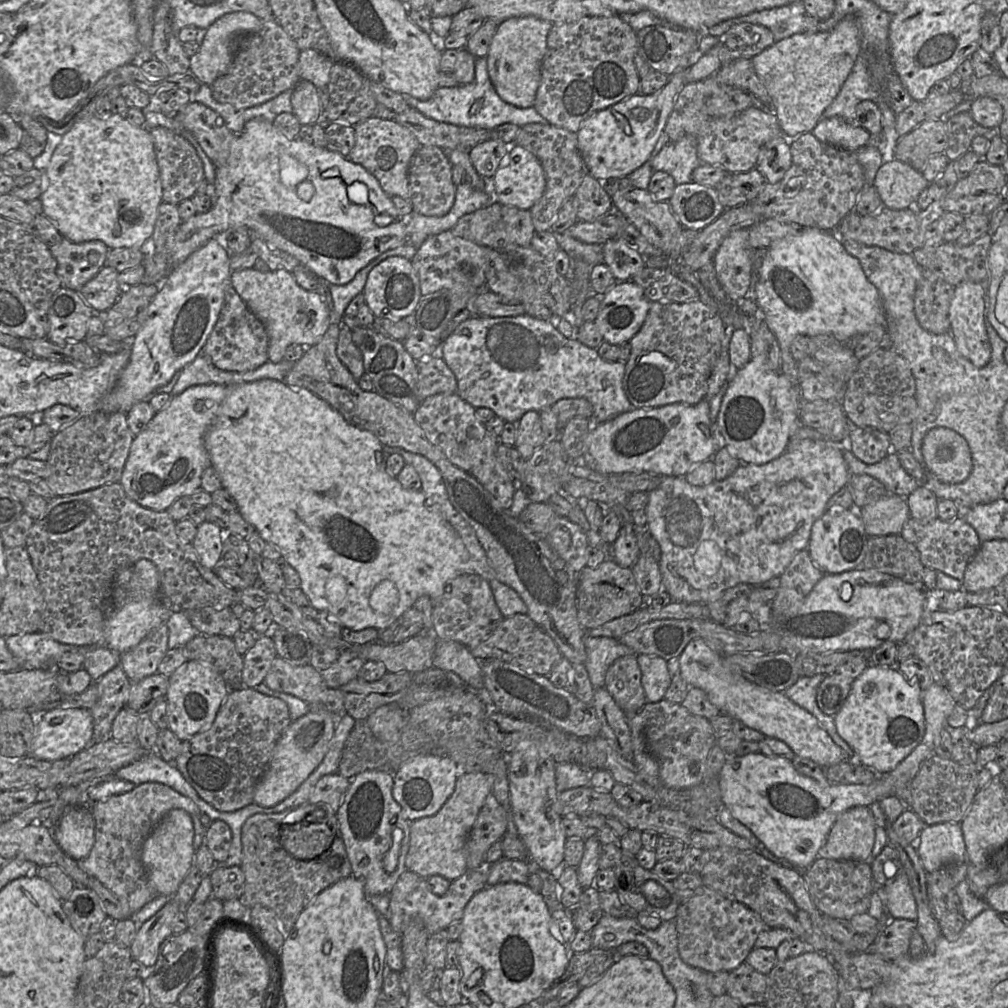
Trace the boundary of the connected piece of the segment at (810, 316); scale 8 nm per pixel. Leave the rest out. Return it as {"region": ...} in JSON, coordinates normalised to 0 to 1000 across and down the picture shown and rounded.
{"region":[[[796,226],[793,229],[791,229],[790,231],[788,231],[788,232],[782,233],[782,234],[776,236],[776,237],[773,237],[773,238],[767,240],[760,247],[760,250],[758,252],[758,255],[757,255],[757,258],[756,258],[756,261],[755,261],[755,264],[754,264],[754,267],[753,267],[753,270],[752,270],[752,278],[751,278],[751,281],[750,281],[749,290],[750,290],[750,295],[751,295],[751,302],[752,302],[753,306],[754,306],[755,316],[759,317],[759,319],[761,320],[764,327],[769,331],[769,333],[771,335],[771,338],[772,338],[772,341],[773,341],[773,345],[774,345],[774,369],[792,387],[794,386],[793,373],[792,373],[792,364],[791,364],[791,360],[790,360],[789,356],[787,355],[787,353],[786,353],[786,351],[784,349],[785,348],[784,347],[785,340],[786,340],[786,338],[788,337],[788,335],[790,333],[799,332],[799,333],[803,333],[803,334],[808,334],[808,333],[812,333],[812,332],[824,332],[824,333],[828,334],[830,337],[832,337],[832,338],[834,338],[836,340],[842,340],[844,337],[848,337],[848,335],[850,333],[855,333],[855,332],[861,331],[863,329],[867,329],[870,332],[879,333],[879,338],[880,338],[881,319],[880,319],[879,312],[877,310],[874,294],[873,294],[871,288],[869,287],[869,285],[859,275],[852,258],[839,249],[839,247],[836,244],[836,239],[831,235],[831,233],[828,230],[817,229],[817,228],[814,228],[814,227],[812,227],[812,226]]]}

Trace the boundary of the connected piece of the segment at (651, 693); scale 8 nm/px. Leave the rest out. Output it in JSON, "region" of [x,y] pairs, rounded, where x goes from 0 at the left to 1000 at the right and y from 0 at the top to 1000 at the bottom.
{"region":[[[641,649],[632,650],[632,657],[641,695],[651,697],[659,693],[666,677],[663,657],[656,652]]]}

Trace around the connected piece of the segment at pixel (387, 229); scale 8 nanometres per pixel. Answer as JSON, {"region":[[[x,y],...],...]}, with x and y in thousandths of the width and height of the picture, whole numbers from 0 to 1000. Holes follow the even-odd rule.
{"region":[[[252,117],[244,121],[239,132],[234,133],[229,142],[228,154],[224,162],[218,166],[214,166],[212,202],[209,207],[202,212],[195,211],[186,219],[181,220],[173,232],[166,237],[165,242],[160,247],[150,249],[150,245],[148,245],[148,247],[145,248],[145,256],[142,258],[144,271],[140,281],[145,283],[160,283],[171,268],[184,259],[188,252],[202,243],[205,239],[212,235],[219,235],[220,232],[228,227],[243,224],[248,230],[255,232],[266,242],[270,242],[276,247],[292,254],[299,260],[299,262],[312,270],[314,274],[322,277],[324,280],[330,283],[341,283],[347,280],[357,267],[365,263],[373,255],[386,247],[401,242],[404,239],[403,223],[404,216],[400,215],[400,213],[396,211],[388,196],[379,188],[375,179],[360,165],[349,161],[345,156],[342,156],[335,151],[328,150],[323,146],[313,145],[298,137],[286,137],[277,130],[270,121],[259,117]],[[328,167],[335,168],[336,174],[325,177],[321,176],[321,171]]]}

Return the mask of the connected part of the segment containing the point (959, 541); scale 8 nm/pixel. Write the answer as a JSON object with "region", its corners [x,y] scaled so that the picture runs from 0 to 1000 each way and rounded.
{"region":[[[952,513],[941,517],[930,514],[921,520],[913,520],[902,514],[898,518],[893,531],[900,538],[908,541],[913,549],[913,556],[918,563],[934,566],[953,576],[956,574],[960,560],[974,540],[967,525]]]}

